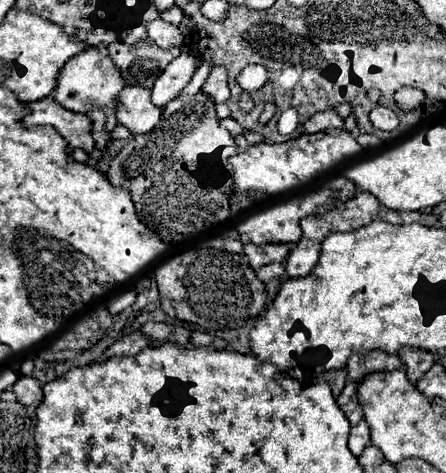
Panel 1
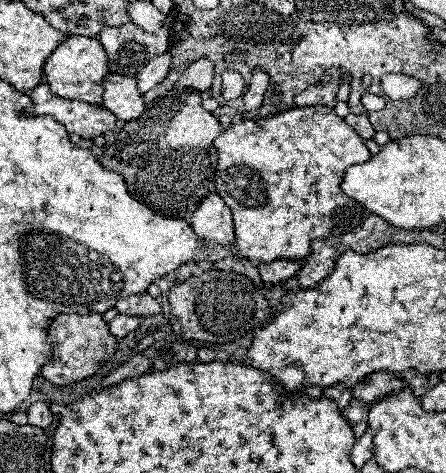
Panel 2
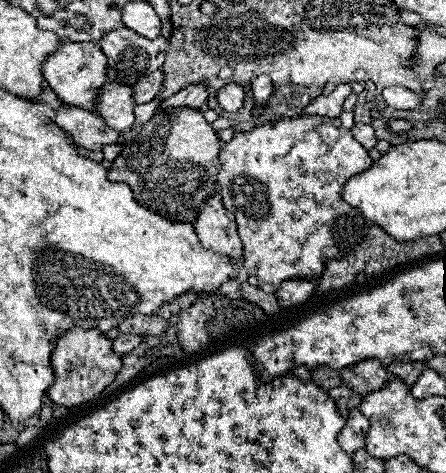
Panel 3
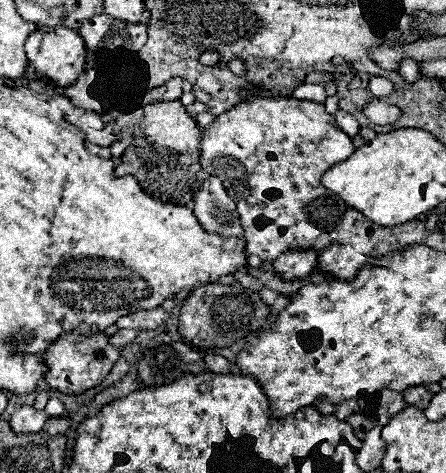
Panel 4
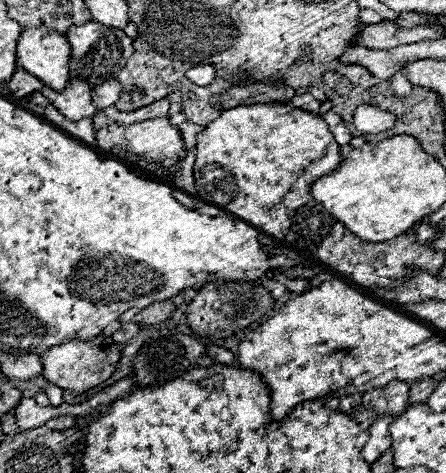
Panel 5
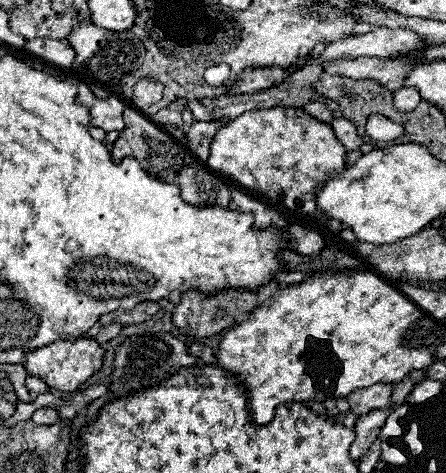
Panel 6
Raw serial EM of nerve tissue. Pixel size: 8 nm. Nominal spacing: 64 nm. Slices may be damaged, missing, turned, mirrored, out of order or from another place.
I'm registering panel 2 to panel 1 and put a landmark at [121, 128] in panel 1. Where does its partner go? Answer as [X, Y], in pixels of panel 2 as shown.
[114, 115]

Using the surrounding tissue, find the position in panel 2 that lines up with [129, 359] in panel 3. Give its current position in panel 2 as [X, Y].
[122, 344]

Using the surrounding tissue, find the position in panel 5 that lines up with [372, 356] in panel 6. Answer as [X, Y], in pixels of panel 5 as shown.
[386, 357]

